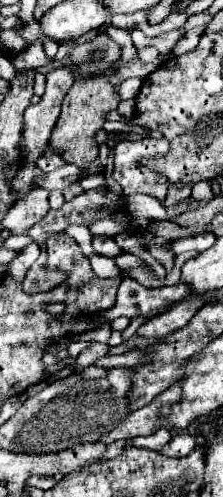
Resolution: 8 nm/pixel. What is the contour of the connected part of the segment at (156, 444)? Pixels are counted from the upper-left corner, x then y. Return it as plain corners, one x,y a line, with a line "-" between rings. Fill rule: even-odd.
160,428
156,434
132,438
130,446
136,446
136,448
148,448
148,450
162,450
170,440
172,440
172,434
170,434
166,428

